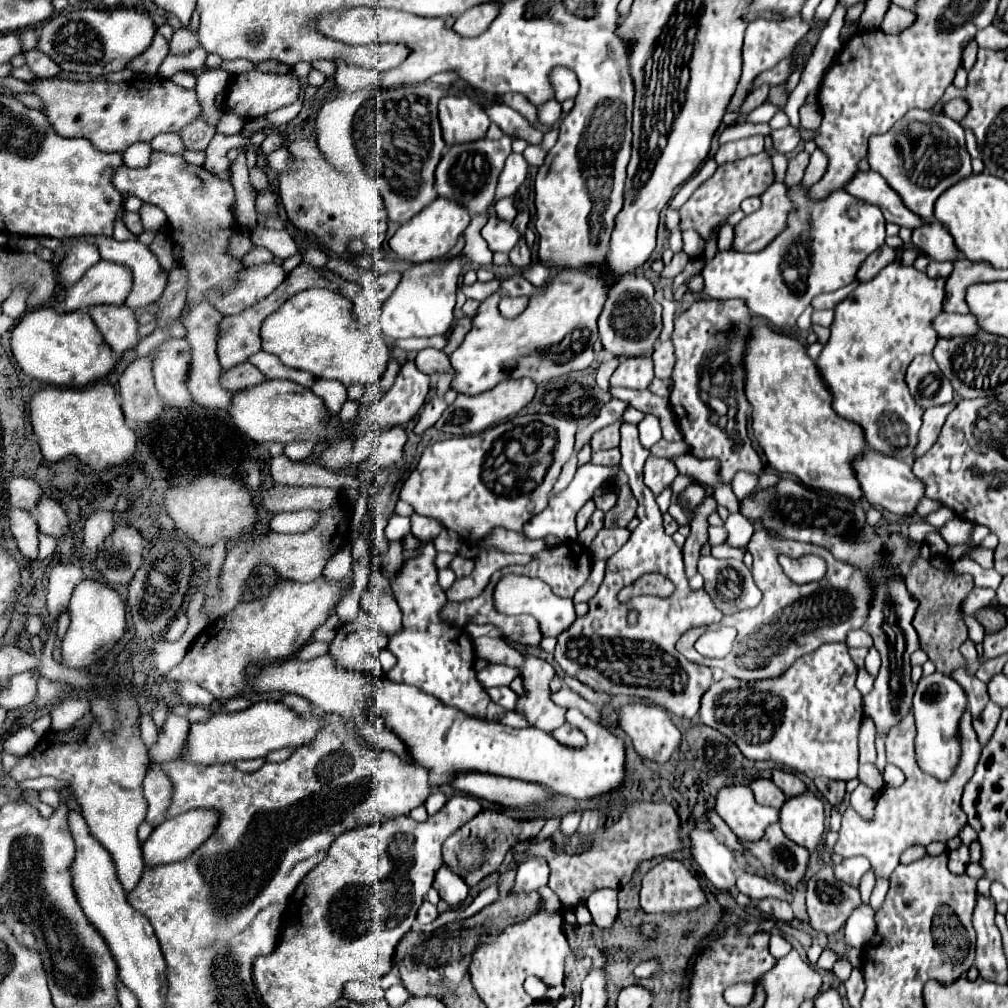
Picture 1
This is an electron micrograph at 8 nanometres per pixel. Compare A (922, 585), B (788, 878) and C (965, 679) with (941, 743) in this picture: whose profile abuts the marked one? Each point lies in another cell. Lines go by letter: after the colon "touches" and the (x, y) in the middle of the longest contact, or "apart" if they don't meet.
A: touches (943, 673)
B: apart
C: touches (963, 689)

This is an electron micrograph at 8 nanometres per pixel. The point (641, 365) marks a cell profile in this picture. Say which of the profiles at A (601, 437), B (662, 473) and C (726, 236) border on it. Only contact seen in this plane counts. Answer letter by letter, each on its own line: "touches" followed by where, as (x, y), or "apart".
A: apart
B: apart
C: apart

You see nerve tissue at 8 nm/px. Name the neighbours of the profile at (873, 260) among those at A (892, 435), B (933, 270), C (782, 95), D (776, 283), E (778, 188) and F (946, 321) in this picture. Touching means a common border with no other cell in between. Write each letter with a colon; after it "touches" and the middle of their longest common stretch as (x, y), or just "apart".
A: touches (882, 269)
B: apart
C: apart
D: touches (866, 258)
E: apart
F: apart

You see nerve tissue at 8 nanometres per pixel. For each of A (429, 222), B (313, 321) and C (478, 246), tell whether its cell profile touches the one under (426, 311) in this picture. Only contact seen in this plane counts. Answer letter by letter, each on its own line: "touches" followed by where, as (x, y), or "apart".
A: touches (423, 261)
B: touches (381, 336)
C: touches (464, 261)

